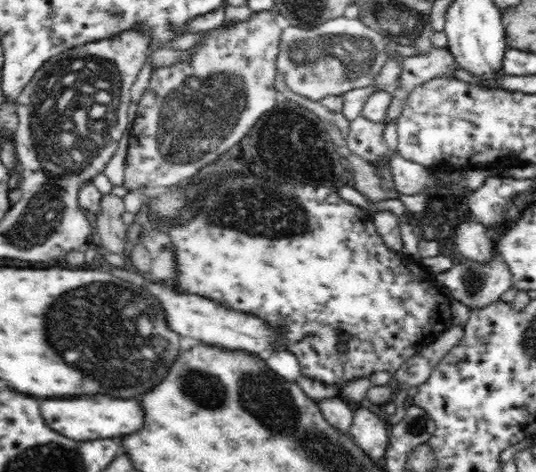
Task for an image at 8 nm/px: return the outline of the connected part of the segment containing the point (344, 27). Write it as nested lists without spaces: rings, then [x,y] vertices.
[[[333,18],[314,29],[283,27],[277,57],[277,73],[286,87],[300,97],[318,101],[328,95],[344,95],[352,89],[372,86],[388,53],[386,39],[360,19]]]

